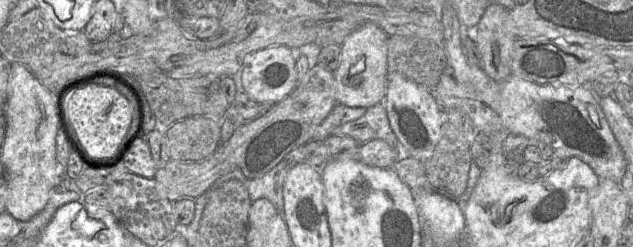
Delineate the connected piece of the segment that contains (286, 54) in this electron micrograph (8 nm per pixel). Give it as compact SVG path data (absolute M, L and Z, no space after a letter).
M276 45L248 54L240 70L244 92L254 101L261 103L279 103L284 100L297 85L296 60L292 49L286 45Z

